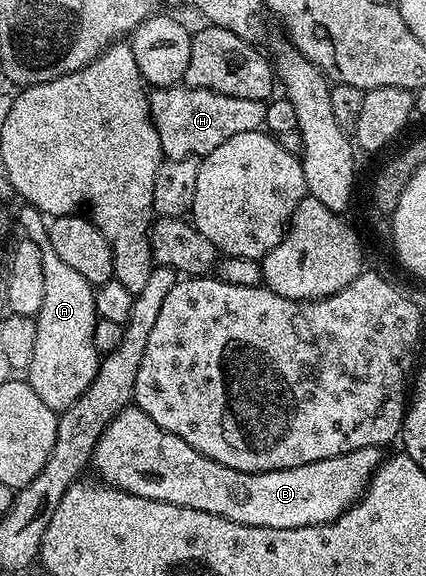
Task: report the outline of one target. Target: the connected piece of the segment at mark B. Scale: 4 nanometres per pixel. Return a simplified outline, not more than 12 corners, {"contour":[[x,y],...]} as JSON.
{"contour":[[137,407],[90,464],[134,497],[242,525],[336,521],[381,464],[374,445],[246,473]]}

